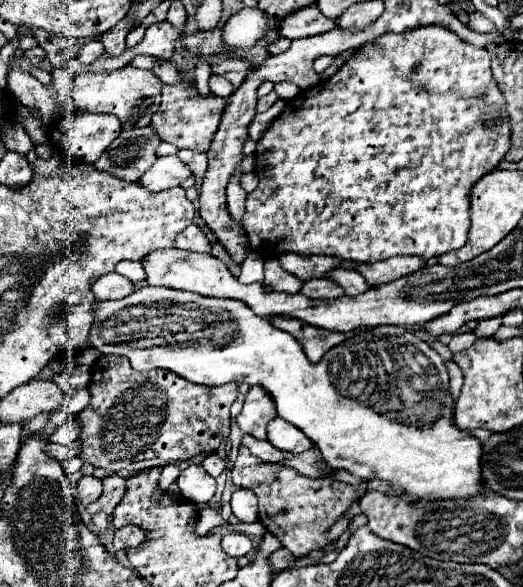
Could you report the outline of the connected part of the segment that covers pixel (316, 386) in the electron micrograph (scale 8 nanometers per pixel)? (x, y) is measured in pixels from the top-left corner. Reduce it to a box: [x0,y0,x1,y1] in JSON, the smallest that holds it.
[90,285,484,499]

